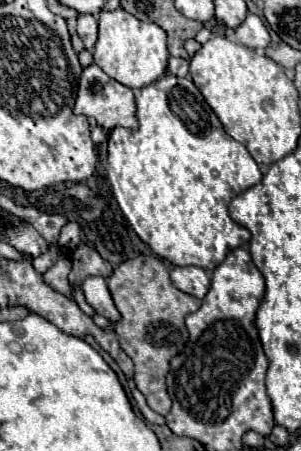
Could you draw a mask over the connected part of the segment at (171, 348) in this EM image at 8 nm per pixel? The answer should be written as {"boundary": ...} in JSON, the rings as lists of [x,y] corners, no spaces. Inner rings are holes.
{"boundary":[[[137,255],[121,263],[113,275],[107,279],[115,307],[121,313],[121,321],[113,323],[113,331],[119,335],[121,347],[135,363],[135,383],[137,389],[145,395],[147,405],[161,415],[167,415],[171,409],[171,397],[165,387],[165,375],[169,371],[169,361],[179,355],[189,339],[185,327],[185,315],[199,309],[201,299],[187,295],[171,285],[169,269],[155,255]],[[143,283],[153,283],[159,291],[155,303],[143,303]]]}

